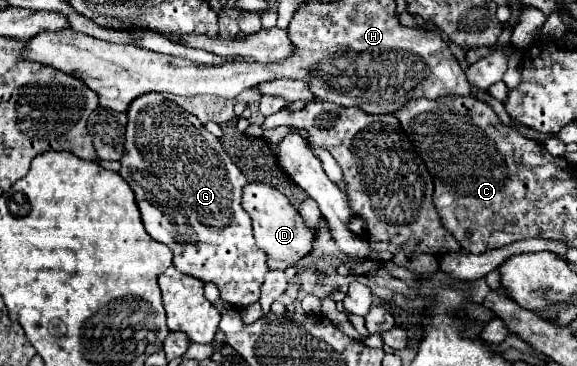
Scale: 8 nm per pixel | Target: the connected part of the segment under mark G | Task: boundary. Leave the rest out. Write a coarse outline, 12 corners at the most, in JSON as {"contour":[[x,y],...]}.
{"contour":[[141,94],[119,174],[173,266],[259,302],[247,178],[197,116]]}

